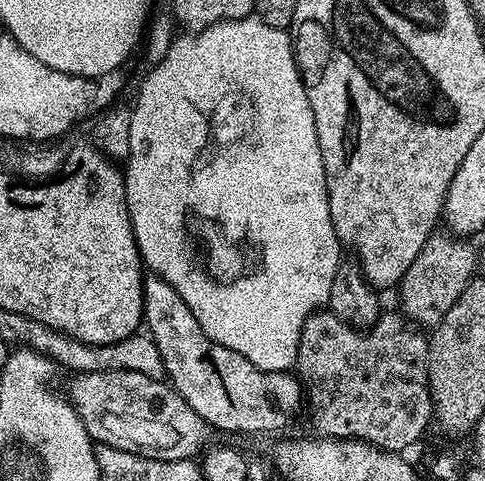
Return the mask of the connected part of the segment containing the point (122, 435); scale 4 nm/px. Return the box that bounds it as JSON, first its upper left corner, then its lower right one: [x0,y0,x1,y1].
[67,371,211,461]

